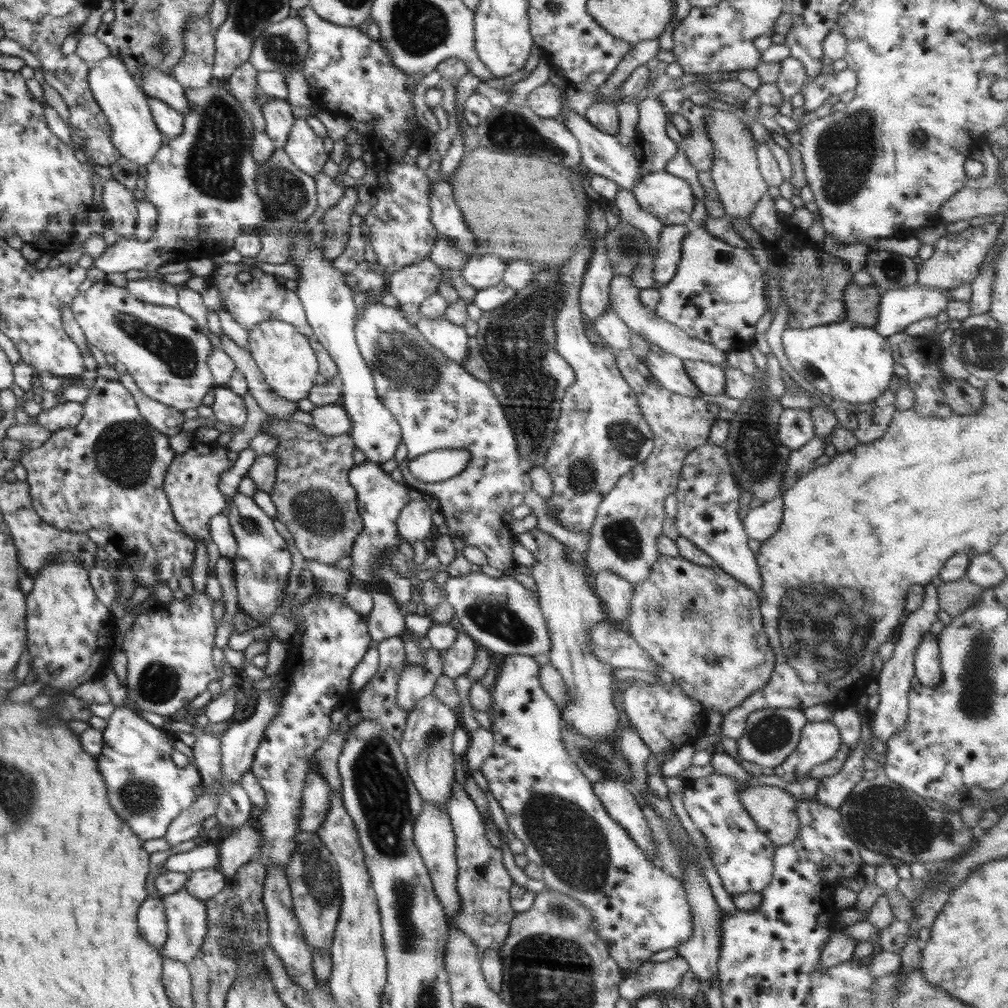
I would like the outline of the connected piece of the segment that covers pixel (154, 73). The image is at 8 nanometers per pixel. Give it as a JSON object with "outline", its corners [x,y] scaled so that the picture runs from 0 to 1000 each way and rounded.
{"outline":[[[147,66],[147,68],[141,70],[140,81],[148,96],[160,99],[181,113],[185,113],[185,110],[187,110],[188,103],[187,103],[184,88],[172,74],[153,66]]]}

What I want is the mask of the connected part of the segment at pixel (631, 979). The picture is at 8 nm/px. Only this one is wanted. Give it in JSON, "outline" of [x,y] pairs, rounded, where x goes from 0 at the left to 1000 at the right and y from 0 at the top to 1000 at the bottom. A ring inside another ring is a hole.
{"outline":[[[672,948],[664,954],[641,954],[629,965],[616,971],[613,978],[615,990],[631,994],[650,982],[672,980],[677,973],[677,967],[684,964],[679,950]]]}

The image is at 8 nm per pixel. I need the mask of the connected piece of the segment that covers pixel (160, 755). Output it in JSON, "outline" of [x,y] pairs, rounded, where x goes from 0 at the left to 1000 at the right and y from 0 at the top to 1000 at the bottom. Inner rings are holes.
{"outline":[[[125,692],[125,698],[116,700],[109,710],[102,726],[101,747],[98,762],[108,784],[109,798],[121,808],[133,827],[143,835],[161,831],[181,805],[203,785],[196,762],[190,758],[191,744],[170,727],[151,720],[139,711],[134,696]],[[180,746],[188,754],[187,760],[179,762],[171,755],[170,749]]]}

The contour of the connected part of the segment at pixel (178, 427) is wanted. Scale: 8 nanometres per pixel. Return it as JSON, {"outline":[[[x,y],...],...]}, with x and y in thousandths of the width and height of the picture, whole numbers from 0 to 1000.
{"outline":[[[127,370],[119,372],[118,378],[123,385],[129,388],[135,398],[139,413],[157,429],[169,434],[181,428],[181,420],[183,418],[181,408],[143,392],[141,386],[135,382],[133,376]]]}

